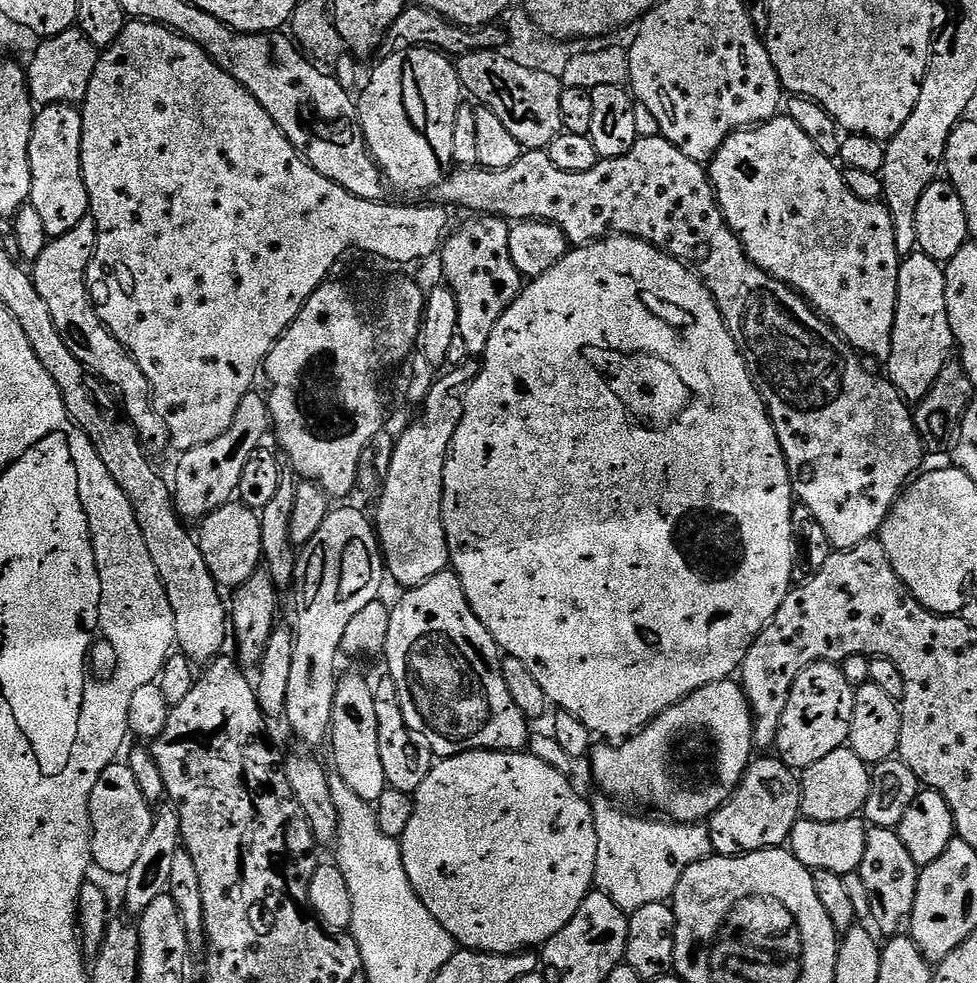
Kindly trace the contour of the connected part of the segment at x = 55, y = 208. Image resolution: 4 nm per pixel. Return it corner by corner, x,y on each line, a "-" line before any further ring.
45,104
35,113
30,134
30,174
32,194
30,207
38,210
42,226
50,238
70,234
78,222
90,214
88,191
82,178
82,122
81,109
71,104

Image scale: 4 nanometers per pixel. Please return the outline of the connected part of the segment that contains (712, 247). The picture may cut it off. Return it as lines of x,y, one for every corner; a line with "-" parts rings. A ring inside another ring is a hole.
653,134
645,138
637,139
636,144
626,154
618,158
609,160
601,159
600,163
594,166
594,170
586,170
586,174
570,174
566,170
558,170
554,162
550,162
547,151
544,150
524,150
521,151
518,162
514,166
506,166
506,170
490,170
489,168
462,168
457,167
455,171
447,176
440,183
440,187
435,189
434,196
437,196
439,203
444,206
451,206
453,209
465,208
468,214
483,214
486,216
499,216
501,220
509,222
519,222
521,220
545,220
562,230
566,234
569,245
583,246
593,244
596,240
604,240
609,234
619,234
622,236
636,236
639,240
654,245
655,248
663,248
670,256
683,260
685,264
694,266
694,271
701,280
704,281
705,288
714,298
716,309
722,314
738,350
744,355
746,366
752,375
752,381
756,383
756,389
760,392
760,397
764,399
764,404
768,408
768,417
772,420
772,425
776,431
778,442
784,451
784,457
788,463
788,473
792,479
792,491
795,499
818,518
818,523
822,530
826,530
826,538
830,538
833,549
843,550
853,548
862,542
873,539
879,533
880,527
884,525
884,519
888,517
889,510
896,505
896,500
904,491
906,485
921,471
920,463
926,457
926,449
920,440
920,435
916,429
916,417
909,401
901,396
892,381
883,375
875,376
869,365
865,363
859,352
848,345
841,336
828,325
828,321
804,299
800,293
794,291
790,285
783,284
778,278
774,278
766,270
762,270
746,254
742,242
730,230
726,218
720,209
720,203
716,201
716,192
712,188
710,172
705,165
694,162
694,158
686,158
678,146
671,144
659,134

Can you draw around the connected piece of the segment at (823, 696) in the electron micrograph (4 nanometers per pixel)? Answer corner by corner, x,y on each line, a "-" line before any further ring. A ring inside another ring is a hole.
823,660
806,666
806,670
796,676
790,698
786,698
786,710
782,710
782,722
778,726
775,747
780,761
793,770
803,770
826,758
826,754
834,754
834,750
845,747
850,734
850,722
854,718
855,697
855,691
850,682
846,682
846,674
842,674
839,663

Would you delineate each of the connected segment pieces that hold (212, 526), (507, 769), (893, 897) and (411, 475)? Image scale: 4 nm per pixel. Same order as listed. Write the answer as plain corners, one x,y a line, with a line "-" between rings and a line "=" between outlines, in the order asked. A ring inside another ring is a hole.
239,502
223,504
198,524
198,539
202,558
210,566
217,584
224,590
240,588
254,573
261,571
264,555
262,554
262,526
257,509
247,508
=
531,751
519,752
463,752
457,756
446,756
433,763
430,774
426,774
426,782
414,793
416,805
414,818
410,818
410,826
406,826
406,834
400,836
400,853
402,866
406,866
406,878
410,878
410,886
422,898
422,906
442,922
442,930
455,938
461,949
470,952
489,952
490,954
510,954
539,949
570,922
579,907
593,891
596,875
594,866
598,858
598,834
592,813
591,803
576,793
576,788
555,768
547,764
540,756
531,756
=
869,827
866,838
866,854
862,854
862,866
859,870
862,882
870,893
871,923
880,927
879,935
891,938
909,923
914,910
914,898
918,890
920,868
910,858
910,850
902,846
902,838
895,828
=
469,358
464,364
455,365
448,371
434,382
430,394
424,399
424,403
419,405
420,417
397,438
396,449
392,452
392,461
388,464
388,477
385,478
384,489
380,492
380,505
376,508
376,516
374,515
374,527
376,535
380,537
387,575
391,579
393,576
404,590
422,586
422,582
434,578
434,574
449,571
450,568
446,526
442,522
444,471
448,461
448,451
454,438
454,430
458,430
458,422
462,422
464,399
468,393
468,387
480,373
480,364
475,359

